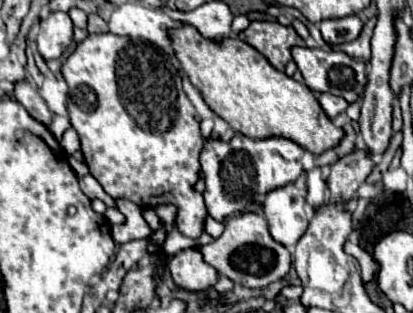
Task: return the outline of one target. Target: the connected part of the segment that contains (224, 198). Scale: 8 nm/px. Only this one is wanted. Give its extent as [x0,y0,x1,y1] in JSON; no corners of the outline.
[200,136,304,220]

